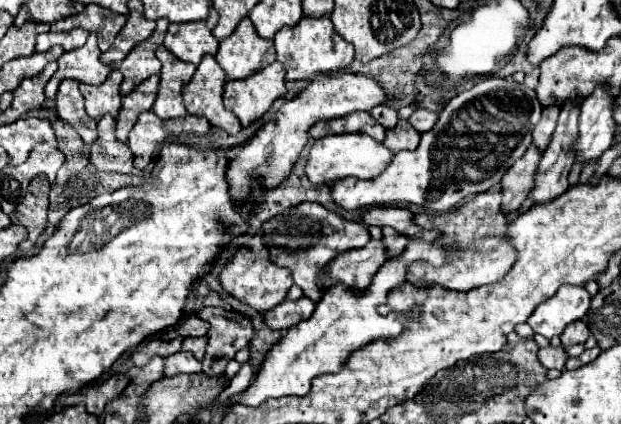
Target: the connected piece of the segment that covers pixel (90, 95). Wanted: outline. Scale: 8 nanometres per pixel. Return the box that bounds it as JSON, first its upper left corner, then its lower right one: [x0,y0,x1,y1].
[81,69,123,119]

